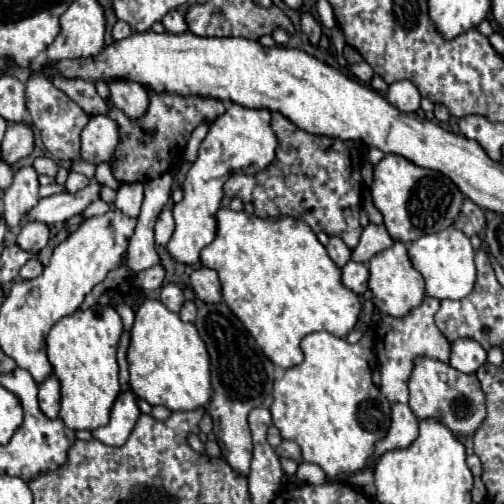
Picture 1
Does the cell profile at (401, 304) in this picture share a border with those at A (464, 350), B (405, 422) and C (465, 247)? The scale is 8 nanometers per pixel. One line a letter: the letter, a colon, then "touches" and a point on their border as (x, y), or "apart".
A: apart
B: apart
C: touches (416, 270)

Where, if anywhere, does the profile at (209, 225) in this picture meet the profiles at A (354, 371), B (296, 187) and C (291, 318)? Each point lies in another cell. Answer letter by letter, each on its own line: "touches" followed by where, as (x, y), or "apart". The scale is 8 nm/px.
A: apart
B: touches (266, 167)
C: touches (213, 238)

